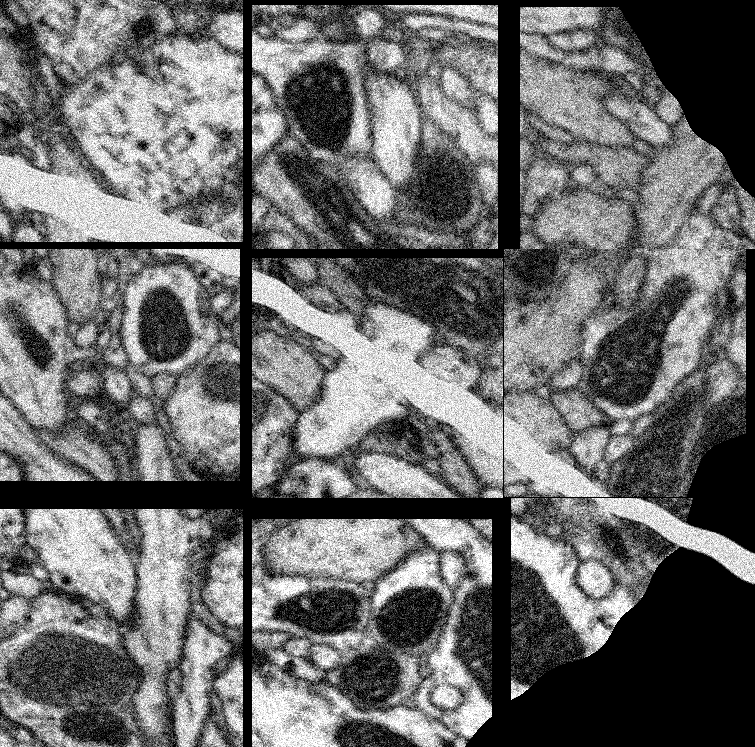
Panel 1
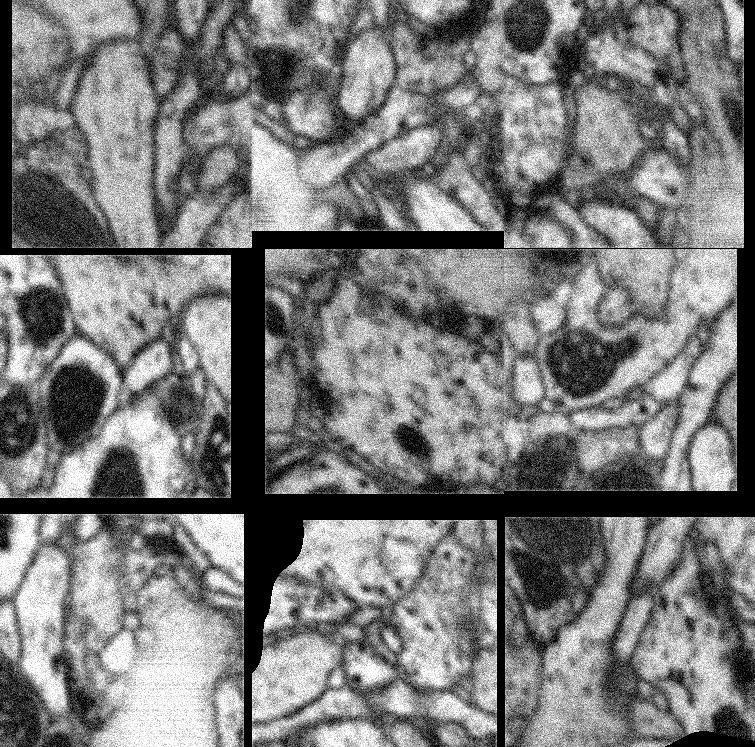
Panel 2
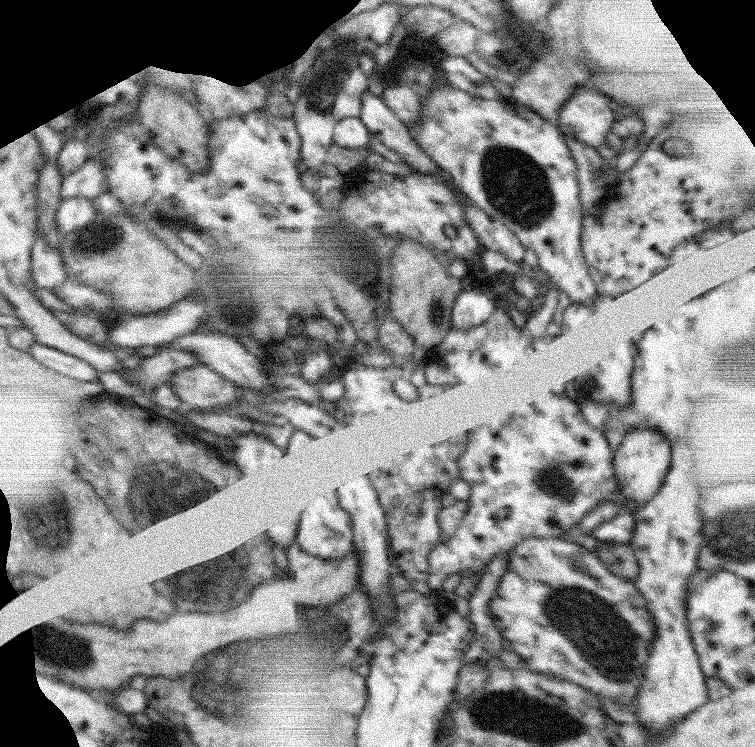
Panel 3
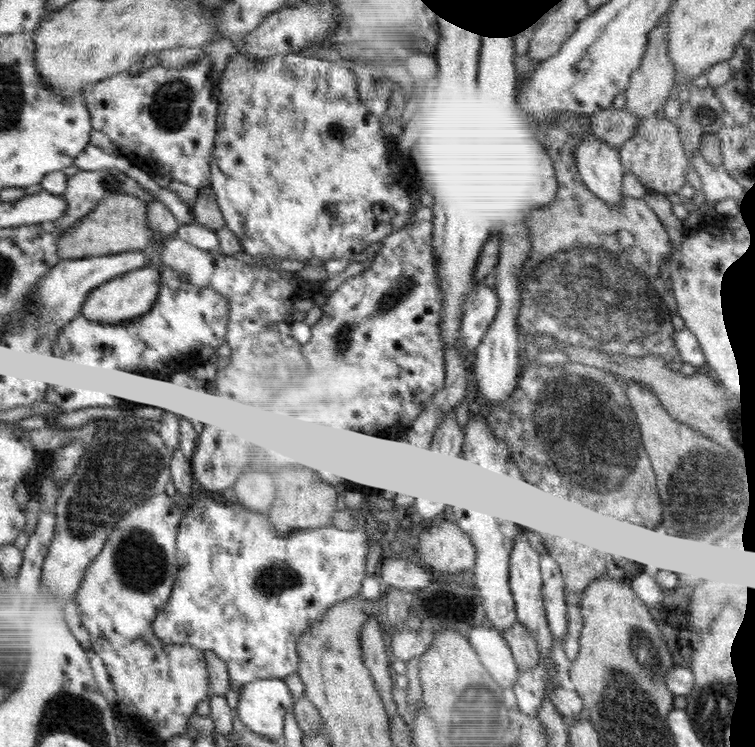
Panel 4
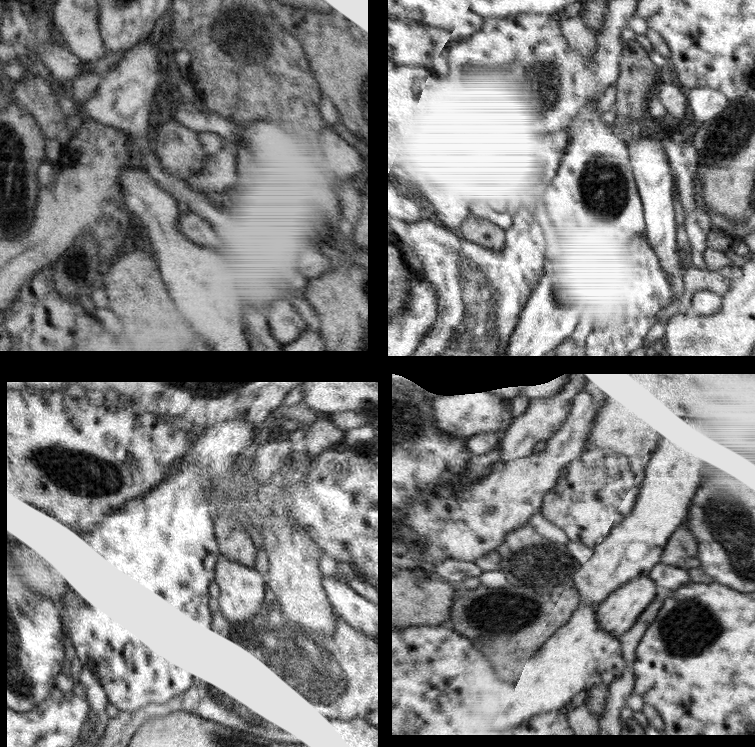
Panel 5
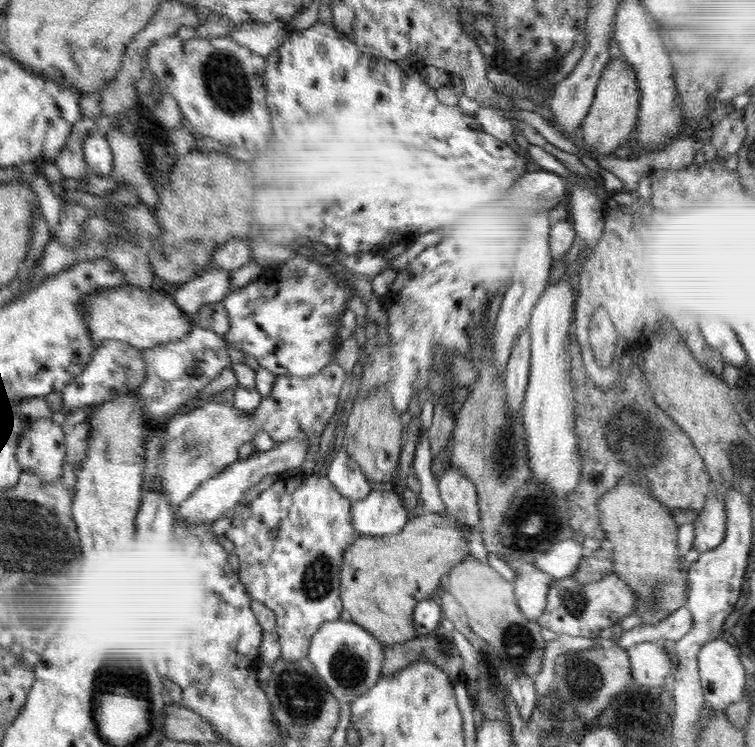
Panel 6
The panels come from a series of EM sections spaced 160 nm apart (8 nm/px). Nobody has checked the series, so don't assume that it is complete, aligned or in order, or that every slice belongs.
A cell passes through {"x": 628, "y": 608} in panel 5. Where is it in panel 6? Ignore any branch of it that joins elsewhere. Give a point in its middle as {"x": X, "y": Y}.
{"x": 136, "y": 318}

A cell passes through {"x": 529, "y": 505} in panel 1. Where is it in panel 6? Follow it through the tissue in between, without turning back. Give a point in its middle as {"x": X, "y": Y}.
{"x": 439, "y": 646}

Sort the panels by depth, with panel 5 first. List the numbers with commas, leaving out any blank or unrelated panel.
5, 3, 4, 6, 2, 1

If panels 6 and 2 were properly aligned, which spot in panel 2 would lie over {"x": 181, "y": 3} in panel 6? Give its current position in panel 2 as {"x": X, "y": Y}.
{"x": 487, "y": 524}

